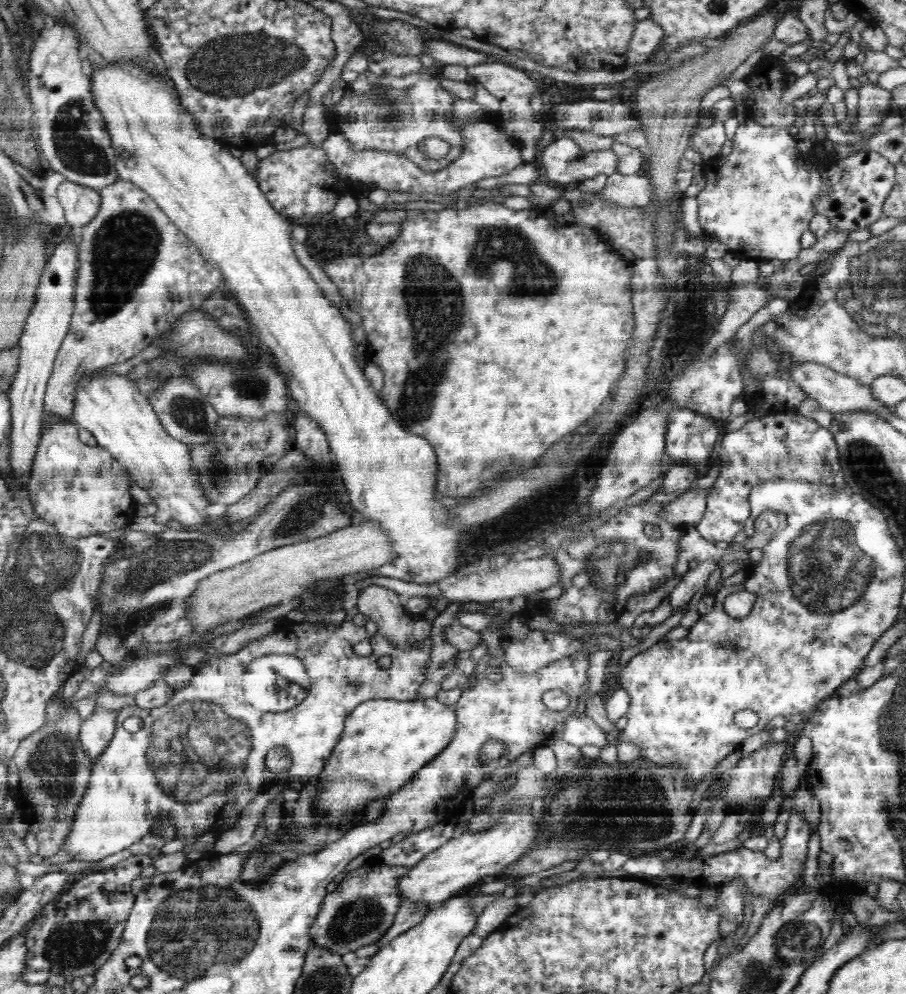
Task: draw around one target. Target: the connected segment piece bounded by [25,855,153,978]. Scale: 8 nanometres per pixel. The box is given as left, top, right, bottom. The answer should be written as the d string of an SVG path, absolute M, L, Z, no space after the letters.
M130 855L116 866L94 873L80 875L76 881L56 900L48 903L27 929L25 966L28 970L48 970L50 974L62 974L65 978L82 978L94 975L122 942L123 932L136 896L133 893L134 882L142 877L142 871L152 866L149 855Z

